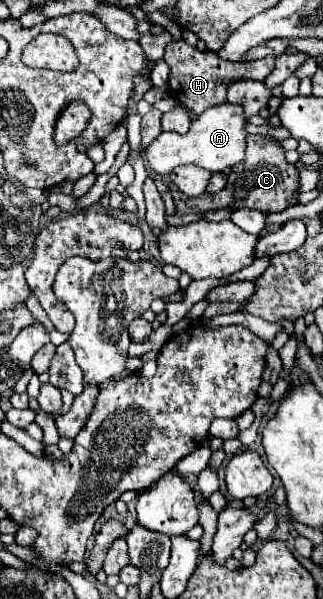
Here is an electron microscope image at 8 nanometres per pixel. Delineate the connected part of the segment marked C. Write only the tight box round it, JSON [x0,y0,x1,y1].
[177,136,299,212]

